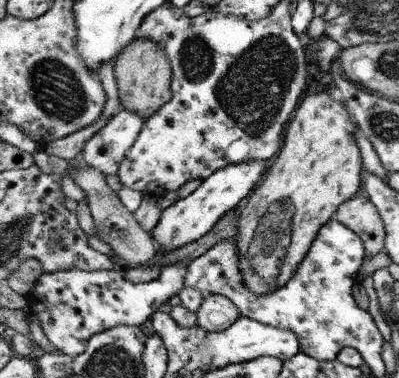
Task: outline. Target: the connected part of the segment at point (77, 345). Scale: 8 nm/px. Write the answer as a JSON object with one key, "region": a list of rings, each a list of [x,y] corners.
{"region":[[[176,262],[175,264],[162,265],[159,276],[151,282],[135,284],[129,282],[118,268],[112,270],[58,270],[57,272],[42,272],[35,281],[34,289],[28,295],[28,311],[49,339],[54,350],[63,354],[76,357],[87,348],[88,340],[96,334],[112,329],[116,326],[142,325],[158,309],[162,309],[164,303],[178,294],[185,287],[185,273],[188,262]]]}

